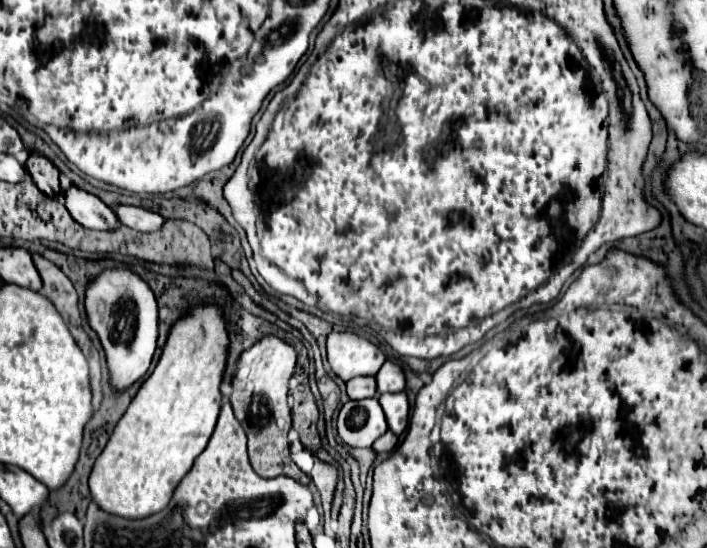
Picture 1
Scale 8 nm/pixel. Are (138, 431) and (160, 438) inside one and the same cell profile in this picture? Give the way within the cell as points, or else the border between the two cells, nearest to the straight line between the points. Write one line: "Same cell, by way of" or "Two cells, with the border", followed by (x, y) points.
Same cell, by way of (141, 434)

